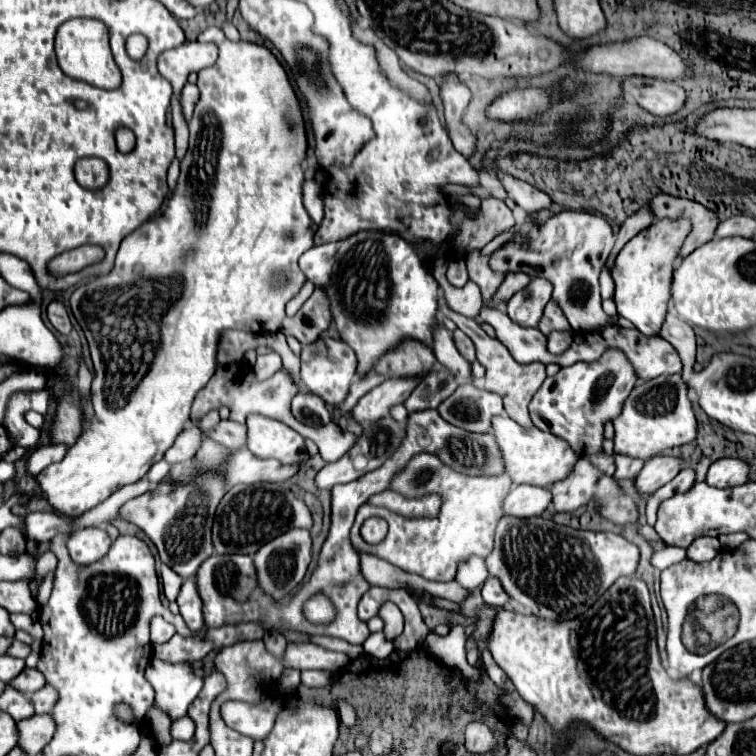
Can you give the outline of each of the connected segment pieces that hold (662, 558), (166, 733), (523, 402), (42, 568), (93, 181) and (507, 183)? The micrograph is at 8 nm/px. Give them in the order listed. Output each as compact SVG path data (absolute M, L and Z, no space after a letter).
M667 546L667 550L661 550L659 554L653 554L651 564L653 564L653 568L657 568L657 570L665 570L667 566L671 566L671 564L675 564L675 562L681 562L683 558L685 558L685 550Z
M155 706L147 712L147 724L151 726L151 732L155 734L155 740L159 742L159 746L169 746L173 742L171 718L167 718L167 714L159 714L159 710L155 710Z
M441 298L441 312L443 312L445 316L449 316L451 320L455 320L457 328L463 330L463 332L473 340L473 344L475 344L475 348L477 348L477 360L479 360L479 362L485 366L485 370L487 370L487 374L485 374L485 390L499 394L499 396L503 398L505 412L507 412L517 424L521 424L521 426L525 426L525 428L531 428L533 422L531 422L531 418L529 418L527 406L529 406L531 398L535 396L535 392L541 388L541 384L543 384L543 380L545 380L545 366L543 366L543 364L537 364L537 362L535 362L535 364L527 364L527 366L515 362L515 360L511 358L509 350L507 350L497 338L489 338L489 336L481 330L481 326L479 326L475 320L463 318L461 314L455 314L453 310L449 310L449 308L445 306L443 298Z
M45 552L37 558L37 580L41 582L41 578L49 572L49 570L55 570L57 568L57 558L53 552Z
M83 158L75 164L75 178L83 188L97 190L107 182L107 166L99 158Z
M499 172L499 180L501 180L501 184L505 186L505 190L509 192L509 196L511 196L527 214L535 214L535 212L539 212L539 210L549 210L551 204L553 204L553 200L551 200L545 192L541 192L541 190L537 190L535 186L531 186L531 184L527 184L527 182L521 182L521 180L505 174L505 172Z

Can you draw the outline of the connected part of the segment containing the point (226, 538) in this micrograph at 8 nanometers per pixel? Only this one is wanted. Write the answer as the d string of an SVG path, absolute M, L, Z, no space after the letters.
M267 482L255 486L233 486L219 502L213 522L213 546L217 554L253 556L263 544L291 528L311 528L311 512L287 486Z

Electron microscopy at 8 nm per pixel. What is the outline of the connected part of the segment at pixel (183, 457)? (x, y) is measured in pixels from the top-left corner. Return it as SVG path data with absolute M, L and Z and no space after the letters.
M195 426L193 428L185 428L177 436L175 444L165 452L165 460L171 466L177 464L177 462L187 462L187 460L191 460L197 454L199 446L201 446L201 430L195 428Z

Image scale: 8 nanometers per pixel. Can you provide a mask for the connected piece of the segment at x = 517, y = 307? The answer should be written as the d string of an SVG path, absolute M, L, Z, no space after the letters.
M535 278L527 288L511 296L511 300L507 302L507 314L513 322L527 328L535 328L549 300L551 300L551 284L543 282L543 278Z

